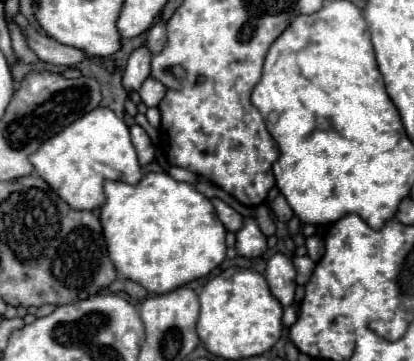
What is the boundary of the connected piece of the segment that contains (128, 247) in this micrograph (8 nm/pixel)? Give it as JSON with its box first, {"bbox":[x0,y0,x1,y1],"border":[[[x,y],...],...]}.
{"bbox":[101,174,225,294],"border":[[[147,174],[137,186],[125,182],[105,182],[105,206],[101,208],[101,226],[107,242],[107,252],[119,276],[125,276],[153,294],[167,294],[177,286],[205,278],[225,260],[225,226],[217,218],[207,196],[197,192],[187,182],[177,182],[169,174]]]}

